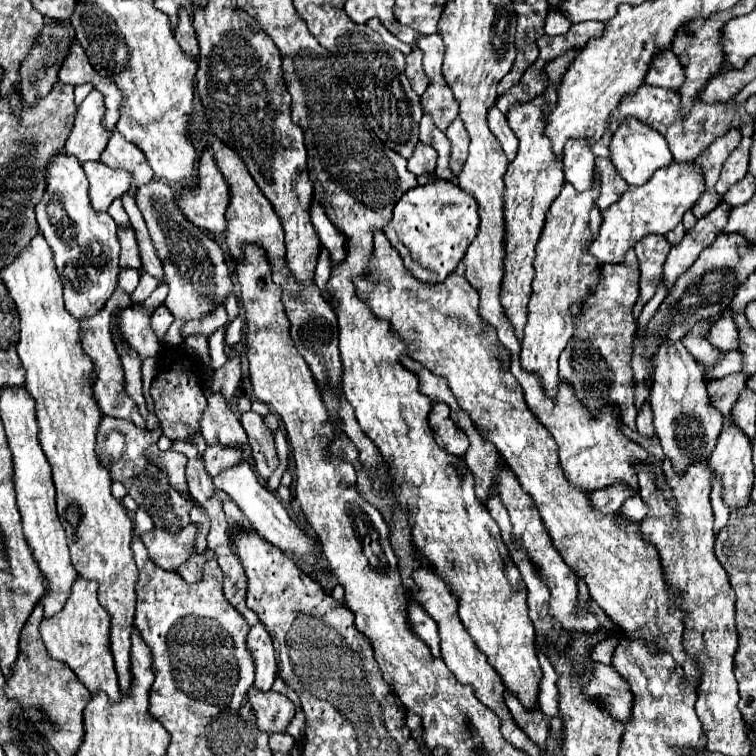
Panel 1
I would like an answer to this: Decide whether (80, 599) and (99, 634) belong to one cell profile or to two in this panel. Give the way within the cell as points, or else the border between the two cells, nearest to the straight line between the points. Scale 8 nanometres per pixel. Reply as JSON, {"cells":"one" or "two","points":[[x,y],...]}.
{"cells":"one","points":[[91,617]]}

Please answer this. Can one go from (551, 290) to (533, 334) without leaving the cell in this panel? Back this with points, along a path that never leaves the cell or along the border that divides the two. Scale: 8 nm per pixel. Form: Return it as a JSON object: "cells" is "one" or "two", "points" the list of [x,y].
{"cells":"one","points":[[539,310]]}

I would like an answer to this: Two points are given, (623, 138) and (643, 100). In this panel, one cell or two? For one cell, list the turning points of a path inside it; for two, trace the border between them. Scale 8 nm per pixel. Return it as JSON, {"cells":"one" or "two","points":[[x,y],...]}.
{"cells":"two","points":[[610,153],[610,143],[613,139],[613,134],[618,130],[622,119],[635,117],[637,120],[647,124],[647,126],[652,127]]}

